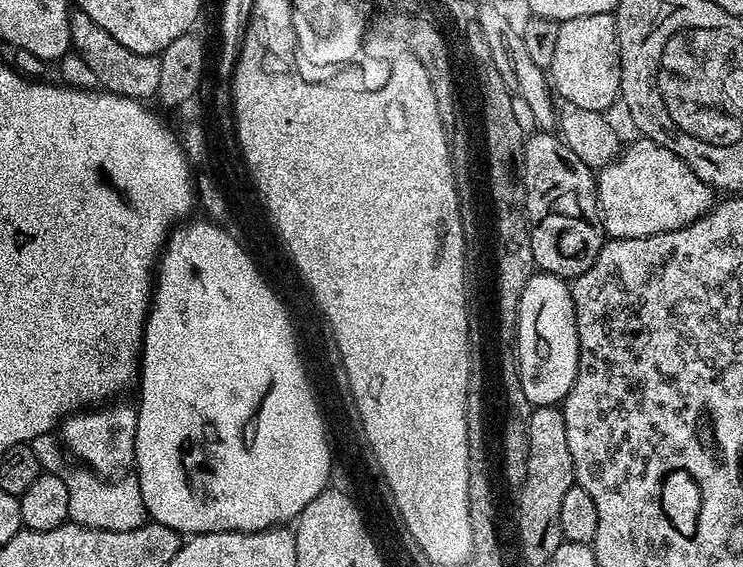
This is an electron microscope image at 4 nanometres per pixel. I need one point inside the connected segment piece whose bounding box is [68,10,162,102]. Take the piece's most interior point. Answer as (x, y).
(123, 72)

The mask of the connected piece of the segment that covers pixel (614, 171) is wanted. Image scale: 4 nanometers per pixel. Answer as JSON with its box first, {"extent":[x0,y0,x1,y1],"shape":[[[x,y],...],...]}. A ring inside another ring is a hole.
{"extent":[597,138,714,240],"shape":[[[636,138],[620,155],[599,169],[597,202],[605,233],[613,240],[646,238],[650,234],[684,228],[713,207],[714,189],[704,184],[690,166],[658,142]]]}

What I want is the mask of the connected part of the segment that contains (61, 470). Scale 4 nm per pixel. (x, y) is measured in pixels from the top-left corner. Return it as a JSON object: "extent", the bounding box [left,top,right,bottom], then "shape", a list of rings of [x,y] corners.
{"extent":[30,434,147,532],"shape":[[[53,434],[39,435],[30,442],[35,457],[43,471],[52,472],[66,482],[69,491],[69,521],[87,528],[108,529],[115,532],[138,529],[146,522],[147,512],[142,502],[140,484],[135,477],[122,476],[113,480],[99,477],[82,466],[68,466],[65,451],[59,439]]]}

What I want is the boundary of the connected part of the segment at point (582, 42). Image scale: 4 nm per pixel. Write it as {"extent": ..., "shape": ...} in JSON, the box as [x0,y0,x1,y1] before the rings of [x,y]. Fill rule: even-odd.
{"extent":[550,13,621,113],"shape":[[[613,13],[586,14],[586,18],[559,21],[558,42],[554,49],[554,62],[550,69],[550,84],[560,100],[569,100],[583,109],[607,113],[612,103],[621,99],[620,47],[616,37],[616,18]]]}

